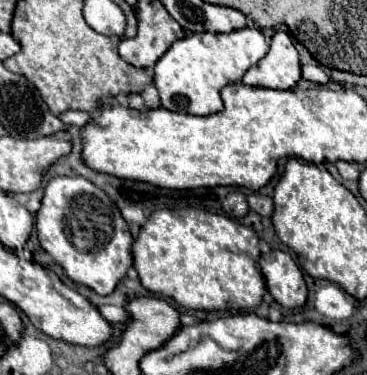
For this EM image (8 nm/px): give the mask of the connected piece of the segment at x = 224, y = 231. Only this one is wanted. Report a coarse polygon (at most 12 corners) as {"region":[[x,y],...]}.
{"region":[[154,210],[142,286],[184,308],[256,308],[258,236],[223,214]]}

